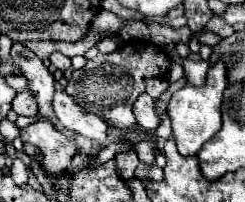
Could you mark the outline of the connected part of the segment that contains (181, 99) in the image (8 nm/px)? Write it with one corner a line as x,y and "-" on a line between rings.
216,65
208,69
206,83
202,87
182,87
176,91
168,103
168,115
172,121
172,137
176,139
180,155
196,155
198,149
216,135
222,125
220,107
222,107
222,93
226,89
226,67

